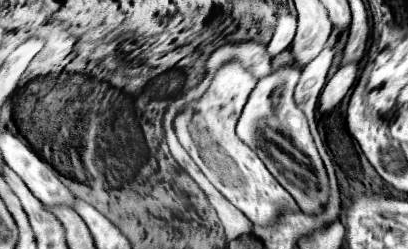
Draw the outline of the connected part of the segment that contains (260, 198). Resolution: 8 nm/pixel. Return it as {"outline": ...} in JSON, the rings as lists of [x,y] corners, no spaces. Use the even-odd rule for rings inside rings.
{"outline":[[[237,59],[223,63],[213,73],[207,91],[197,101],[185,105],[175,115],[173,129],[183,149],[191,155],[191,159],[211,181],[211,185],[231,205],[235,205],[249,221],[253,221],[255,225],[269,225],[273,219],[279,217],[279,211],[283,207],[289,209],[299,209],[299,207],[291,199],[291,195],[275,181],[275,177],[265,169],[263,161],[255,155],[255,151],[251,151],[235,135],[235,123],[253,87],[255,87],[255,77],[247,69],[243,69]]]}

